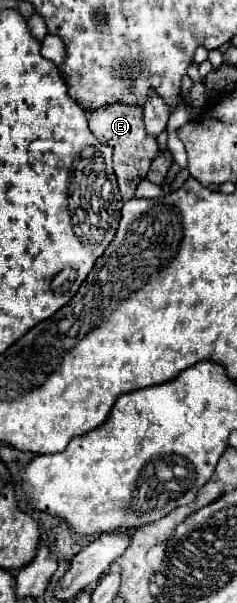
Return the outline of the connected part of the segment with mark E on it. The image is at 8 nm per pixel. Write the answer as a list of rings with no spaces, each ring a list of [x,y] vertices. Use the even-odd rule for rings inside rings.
[[[108,106],[108,108],[102,108],[102,110],[88,112],[88,122],[90,122],[92,134],[100,142],[108,144],[114,150],[114,172],[116,172],[116,178],[118,178],[122,198],[124,200],[134,198],[136,186],[140,184],[140,180],[146,178],[146,174],[150,170],[150,162],[158,154],[156,138],[148,136],[146,130],[144,130],[142,110],[138,110],[136,106]]]

